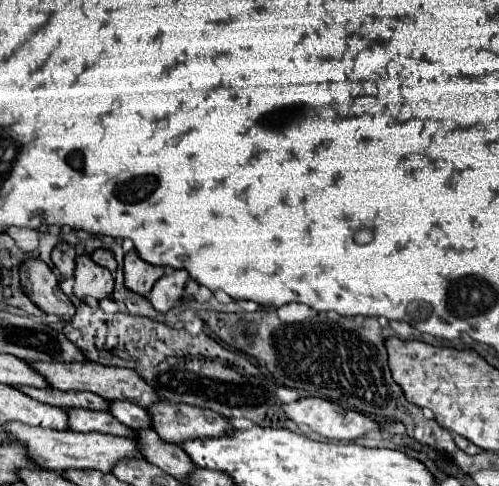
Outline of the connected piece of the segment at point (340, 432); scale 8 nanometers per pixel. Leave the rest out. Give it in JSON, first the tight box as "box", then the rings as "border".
{"box":[281,396,379,440],"border":[[[307,396],[291,404],[281,404],[281,408],[291,422],[305,424],[329,440],[355,440],[369,430],[379,430],[365,414],[343,410],[339,404],[323,398]]]}

